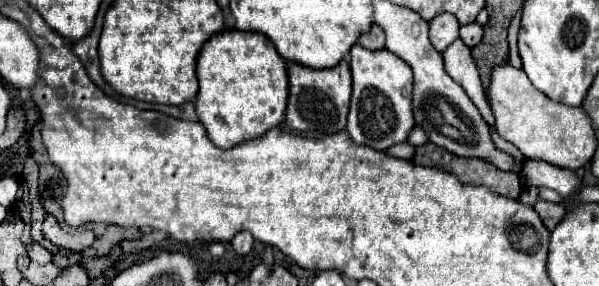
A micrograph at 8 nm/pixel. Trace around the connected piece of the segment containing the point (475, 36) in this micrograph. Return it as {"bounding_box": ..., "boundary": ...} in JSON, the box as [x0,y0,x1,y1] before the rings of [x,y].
{"bounding_box":[461,22,483,46],"boundary":[[[473,22],[473,24],[467,24],[467,26],[461,26],[461,40],[467,44],[467,46],[475,46],[479,44],[483,38],[483,26]]]}

